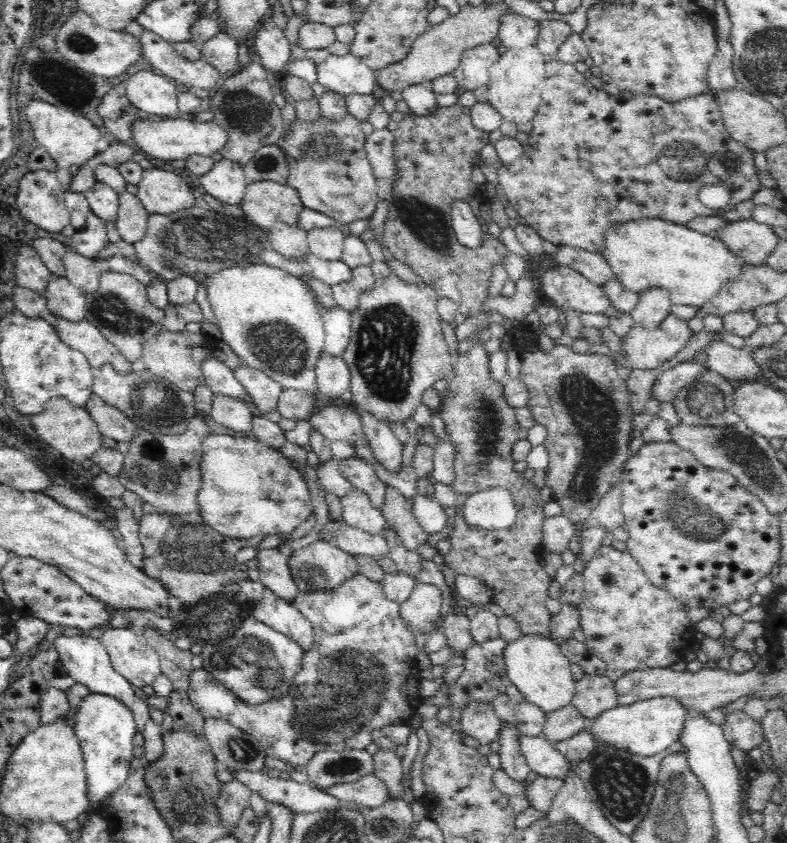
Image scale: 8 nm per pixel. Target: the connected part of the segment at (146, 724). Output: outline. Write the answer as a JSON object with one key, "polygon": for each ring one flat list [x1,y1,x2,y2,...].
{"polygon":[[61,634,54,640,54,648,59,652,59,658,63,662,63,666,68,676,72,676,74,683,77,686,83,686,90,694,105,694,119,700,124,706,127,706,134,715,137,731,141,732,144,737,144,753,142,760,145,764,150,761,157,761,157,758,163,751,163,738,160,725,154,723,148,713,149,706,144,700,136,696,132,688,132,684,126,680,121,674,116,672,112,666,111,658,109,657,106,647,97,639,87,637,87,635,66,636]]}

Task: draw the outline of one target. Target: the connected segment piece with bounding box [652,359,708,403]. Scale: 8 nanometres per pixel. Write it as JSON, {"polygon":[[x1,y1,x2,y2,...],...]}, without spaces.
{"polygon":[[693,359,678,363,658,376,652,399,659,403,672,402,680,390,691,384,707,369,707,365,703,366]]}

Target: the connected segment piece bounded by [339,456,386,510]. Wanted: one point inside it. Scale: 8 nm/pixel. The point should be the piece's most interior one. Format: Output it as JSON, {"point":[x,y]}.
{"point":[362,475]}

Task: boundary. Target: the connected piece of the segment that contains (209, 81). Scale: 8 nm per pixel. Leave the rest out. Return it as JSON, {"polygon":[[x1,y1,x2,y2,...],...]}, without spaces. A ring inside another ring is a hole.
{"polygon":[[144,30,139,36,142,43,142,56,160,70,164,77,189,88,212,88,218,80,220,73,209,63,197,60,190,62,176,53,171,41,164,40,155,32]]}

